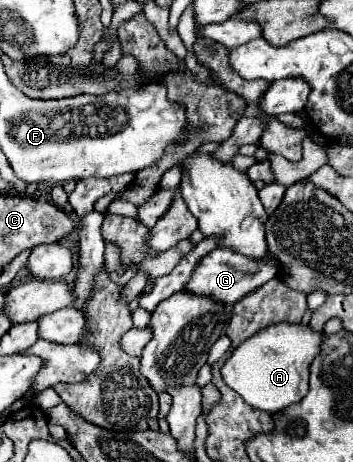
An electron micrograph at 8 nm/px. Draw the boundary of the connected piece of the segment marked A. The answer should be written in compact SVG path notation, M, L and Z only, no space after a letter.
M281 322L277 326L269 326L263 332L251 336L247 342L243 342L225 362L221 374L227 386L241 394L241 398L249 406L275 414L299 402L307 394L309 364L319 354L321 340L323 338L319 332L313 332L309 326L303 324Z

